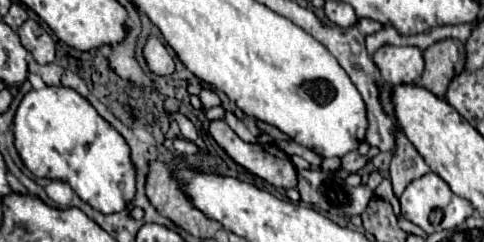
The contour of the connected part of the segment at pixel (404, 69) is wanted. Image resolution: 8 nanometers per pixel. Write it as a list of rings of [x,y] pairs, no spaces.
[[[381,46],[373,62],[379,68],[381,80],[391,86],[415,84],[423,74],[423,54],[415,46]]]

